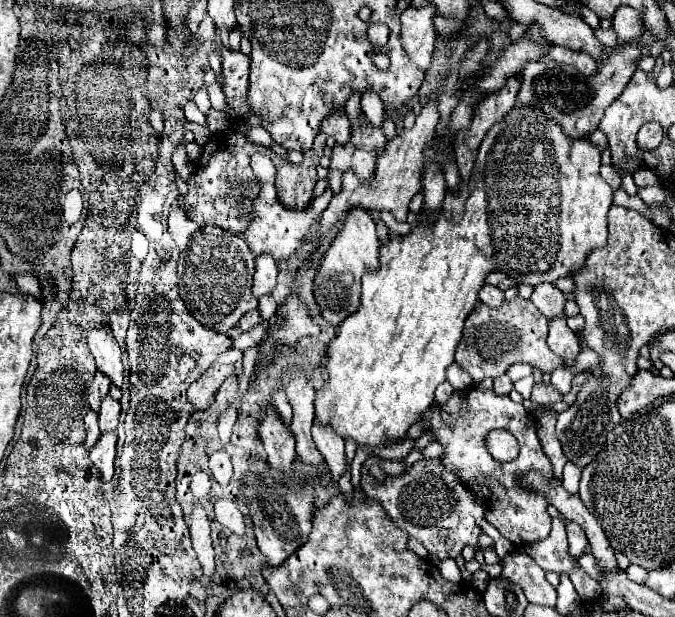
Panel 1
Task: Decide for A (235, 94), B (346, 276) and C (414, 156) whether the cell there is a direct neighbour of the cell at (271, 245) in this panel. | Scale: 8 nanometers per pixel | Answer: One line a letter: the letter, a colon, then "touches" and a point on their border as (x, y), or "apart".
A: touches (259, 188)
B: apart
C: touches (326, 207)

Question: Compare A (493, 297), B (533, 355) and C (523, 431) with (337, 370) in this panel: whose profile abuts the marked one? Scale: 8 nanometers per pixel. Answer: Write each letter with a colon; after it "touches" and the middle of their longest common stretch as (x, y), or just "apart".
A: touches (480, 290)
B: touches (463, 331)
C: touches (424, 411)

